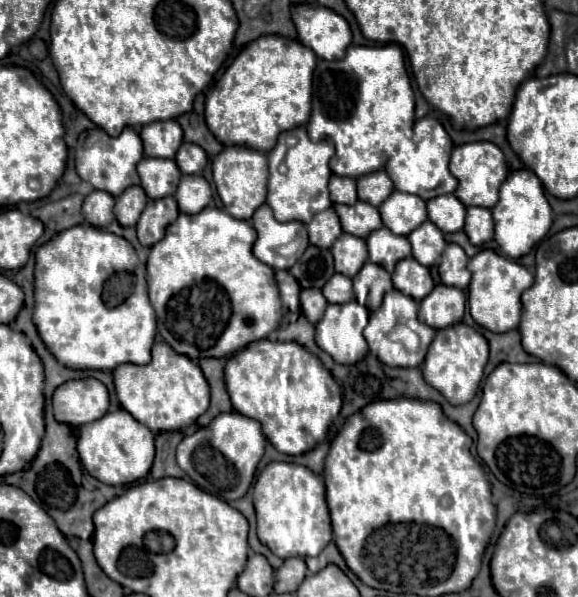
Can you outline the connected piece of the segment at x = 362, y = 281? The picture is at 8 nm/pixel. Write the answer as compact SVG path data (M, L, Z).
M370 261L364 263L362 271L354 277L356 301L362 303L368 311L376 311L382 305L386 291L390 289L392 289L392 281L388 271Z

